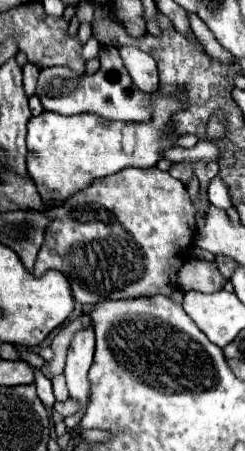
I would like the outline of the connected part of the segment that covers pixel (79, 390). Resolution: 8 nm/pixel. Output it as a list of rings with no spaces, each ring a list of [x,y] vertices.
[[[78,332],[78,336],[74,336],[74,344],[70,346],[70,352],[66,358],[66,370],[64,370],[70,398],[76,400],[80,406],[76,414],[70,414],[64,418],[68,430],[78,426],[82,416],[86,414],[86,406],[90,400],[88,370],[92,366],[92,360],[94,360],[94,332]]]

